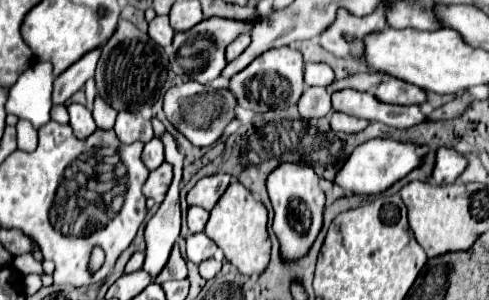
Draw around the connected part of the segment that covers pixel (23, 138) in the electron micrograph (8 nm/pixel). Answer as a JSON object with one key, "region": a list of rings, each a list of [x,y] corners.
{"region":[[[20,119],[16,124],[17,149],[33,151],[37,147],[37,129],[29,125],[29,121]]]}

